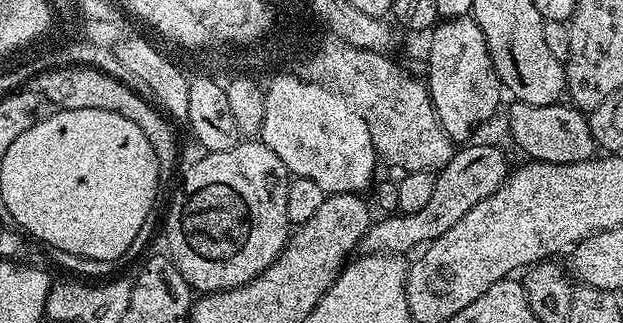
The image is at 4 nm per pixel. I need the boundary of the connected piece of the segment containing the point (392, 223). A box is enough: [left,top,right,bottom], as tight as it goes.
[362,142,509,257]

